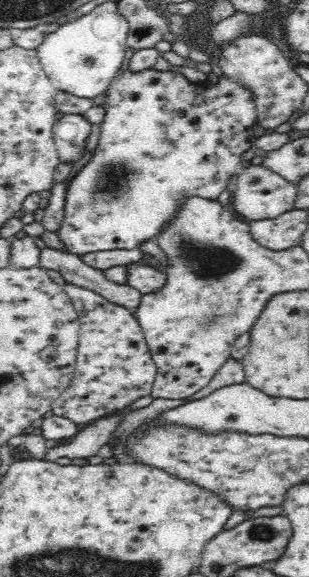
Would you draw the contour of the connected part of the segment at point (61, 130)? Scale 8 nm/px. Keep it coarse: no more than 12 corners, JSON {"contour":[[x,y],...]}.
{"contour":[[61,114],[52,132],[61,160],[79,162],[93,126]]}

